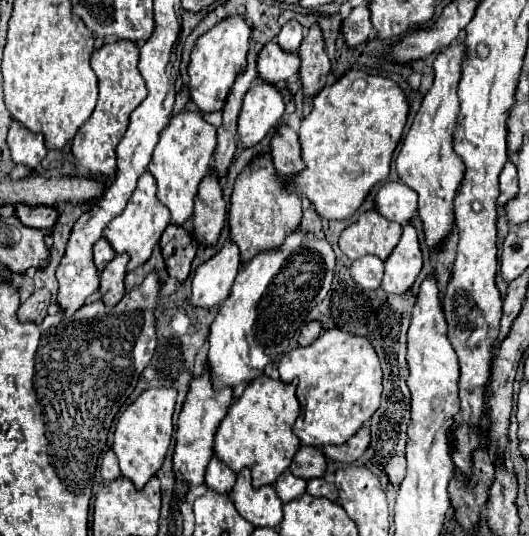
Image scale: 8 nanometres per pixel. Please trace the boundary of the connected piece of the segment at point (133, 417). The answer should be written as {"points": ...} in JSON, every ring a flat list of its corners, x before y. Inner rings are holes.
{"points":[[150,388,142,392,118,418,114,430,114,444,112,450,120,462,120,472,124,478,132,480,136,490,142,490,146,482,156,474,162,466,164,456,168,452,172,440,172,414,174,414,176,390,172,388]]}

